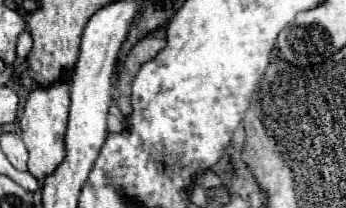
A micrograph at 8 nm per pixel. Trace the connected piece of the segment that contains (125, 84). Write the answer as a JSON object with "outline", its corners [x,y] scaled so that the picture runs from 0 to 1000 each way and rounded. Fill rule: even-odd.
{"outline":[[[431,168],[419,188],[408,188],[367,264],[361,303],[355,303],[355,332],[344,351],[344,380],[338,380],[338,438],[344,438],[344,466],[338,466],[338,505],[350,524],[355,553],[373,553],[379,543],[379,389],[384,370],[396,361],[402,322],[413,303],[425,303],[431,284],[442,284],[471,226],[477,188],[471,178],[448,178],[448,168]]]}

